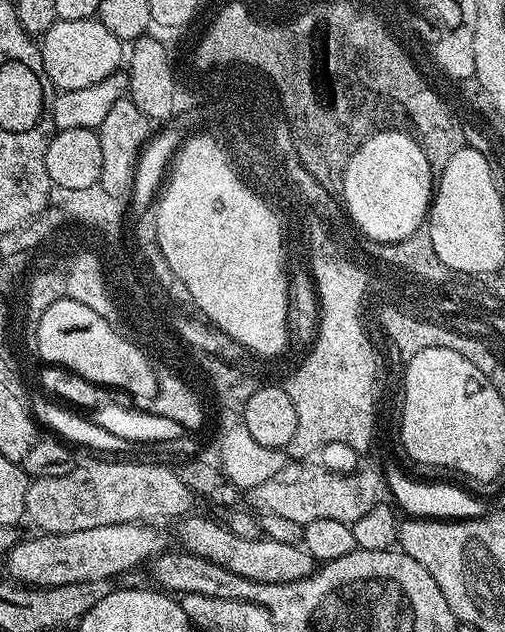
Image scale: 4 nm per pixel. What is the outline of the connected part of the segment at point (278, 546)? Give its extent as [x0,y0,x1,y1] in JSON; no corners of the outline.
[175,514,317,583]

